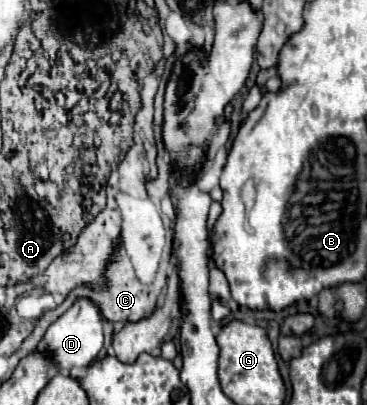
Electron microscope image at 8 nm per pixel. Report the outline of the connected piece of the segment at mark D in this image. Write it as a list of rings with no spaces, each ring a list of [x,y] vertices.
[[[78,299],[56,323],[48,327],[44,333],[44,349],[50,353],[54,365],[58,369],[72,369],[72,367],[88,367],[98,351],[102,349],[102,317],[98,307],[94,307],[88,299]]]

